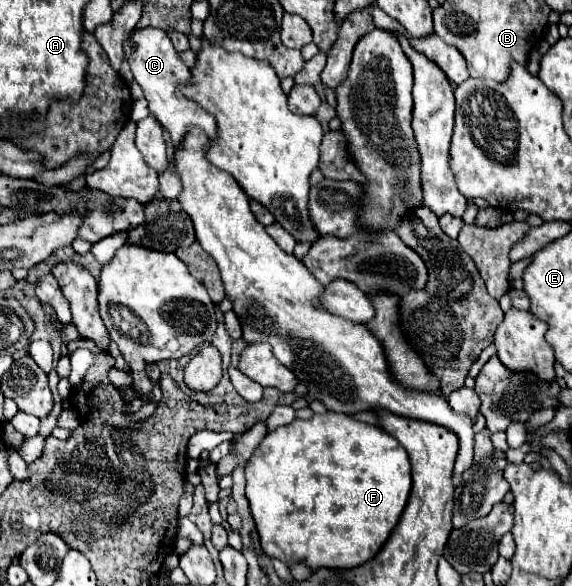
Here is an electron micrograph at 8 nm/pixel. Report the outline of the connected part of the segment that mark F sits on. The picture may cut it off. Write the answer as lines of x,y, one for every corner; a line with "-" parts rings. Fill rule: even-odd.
324,413
324,415
314,415
312,419
304,421
304,419
294,419
290,425
278,427
276,431
268,433
262,443
256,447
254,455
250,457
250,461
246,463
248,475
248,487
246,487
246,499
250,503
250,511
260,535
260,545
264,555
272,557
272,559
280,559
282,563
306,563
310,569
354,569
366,561
370,561
380,547
384,545
384,541
388,539
388,535
392,533
392,529
396,527
404,505
408,501
410,495
410,487
412,487
412,475
410,475
410,461
408,461
408,453
406,449
394,439
390,437
386,431
382,431
376,425
368,425
368,423
360,423
350,415
342,415
342,413

